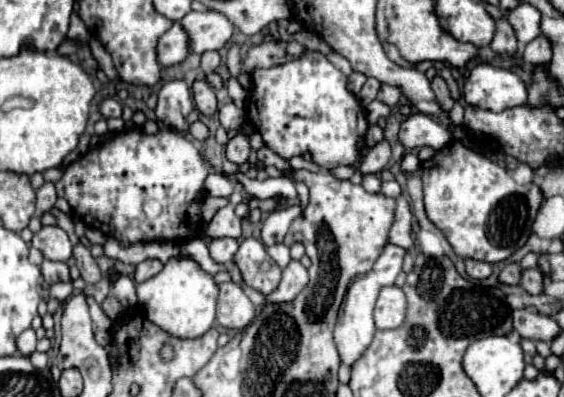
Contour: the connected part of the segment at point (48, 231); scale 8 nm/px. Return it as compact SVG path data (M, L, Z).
M43 226L33 234L33 248L41 250L47 260L69 260L73 244L59 226Z

